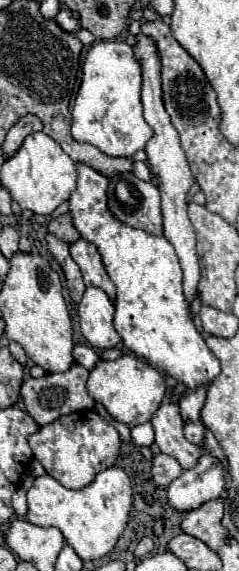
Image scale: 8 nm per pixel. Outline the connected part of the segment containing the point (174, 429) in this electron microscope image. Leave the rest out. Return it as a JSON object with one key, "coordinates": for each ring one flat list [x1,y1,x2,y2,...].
{"coordinates":[[165,397,159,411,153,415,151,425,155,427,155,443,161,453,179,461,183,469,195,467,199,463,199,445,193,445,183,435,183,419,179,417,179,407]]}

